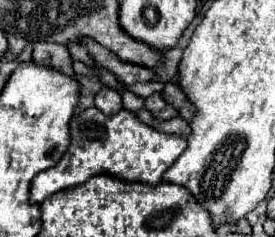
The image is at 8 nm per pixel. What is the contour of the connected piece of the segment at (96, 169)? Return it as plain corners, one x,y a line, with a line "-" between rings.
96,107
84,109
70,121
70,145
58,165
38,173
30,185
30,199
40,205
46,197
82,185
94,175
112,175
126,183
146,183
158,185
164,171
176,161
176,157
186,149
186,139
180,135
166,135
150,125
144,125
128,109
116,115
104,115

